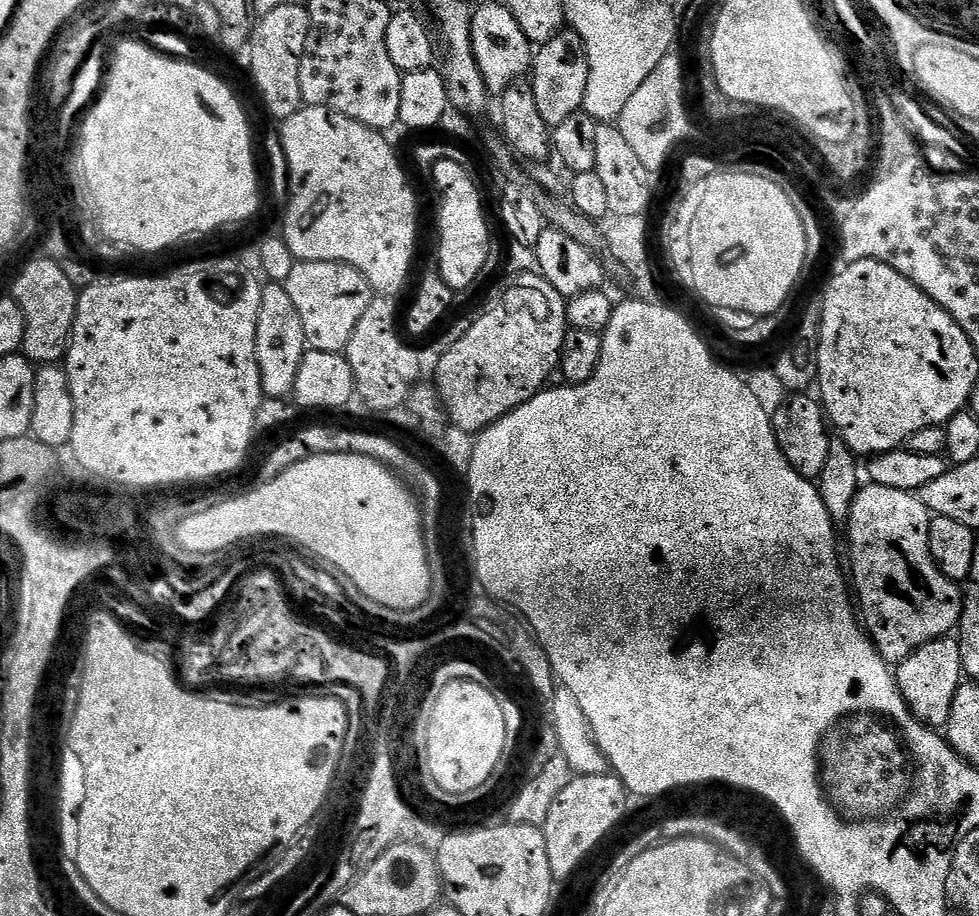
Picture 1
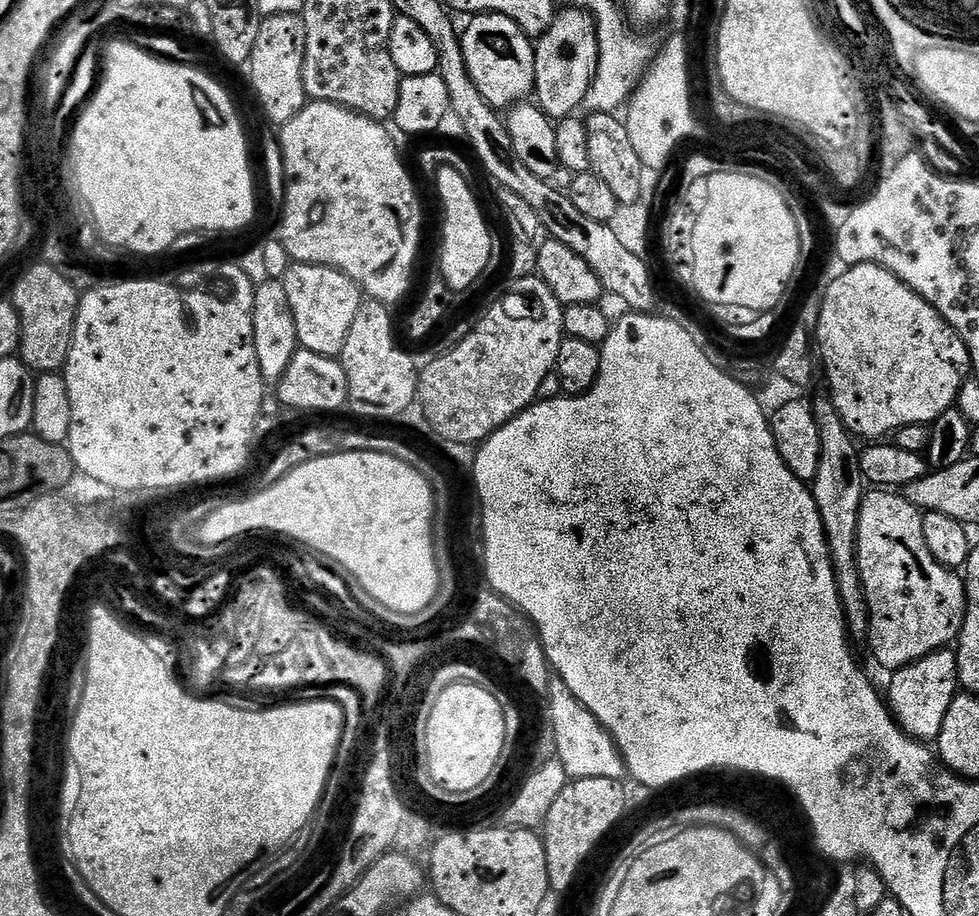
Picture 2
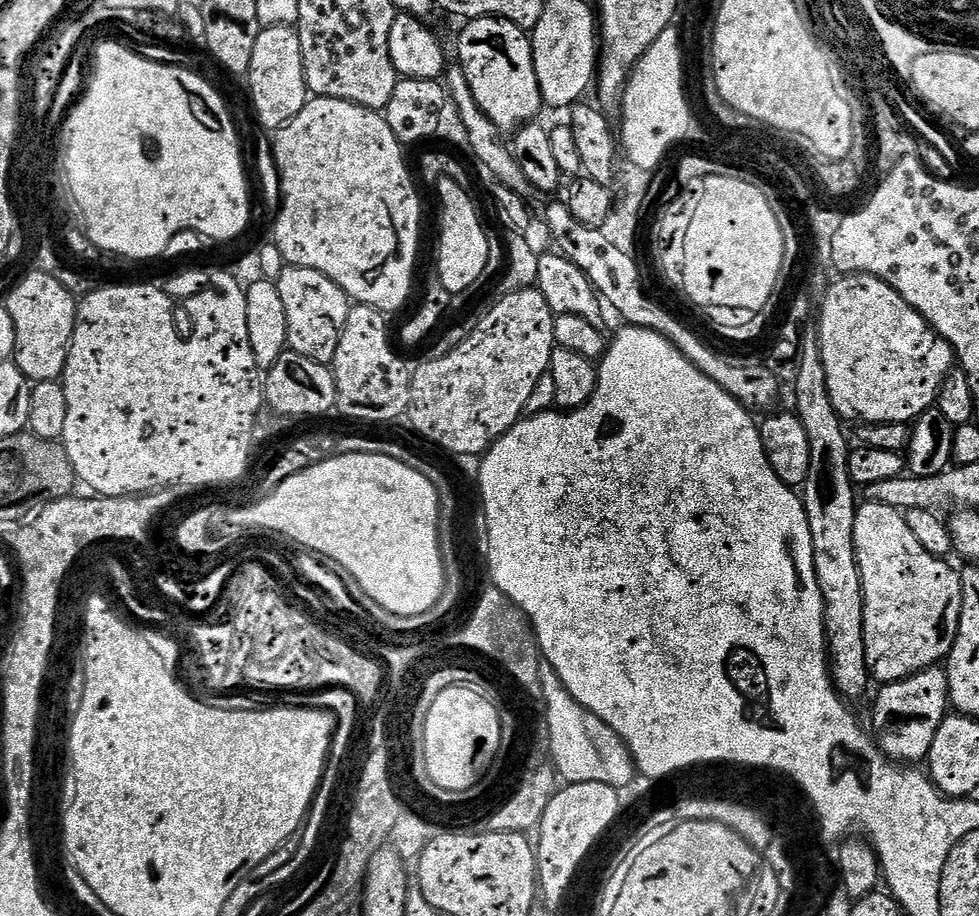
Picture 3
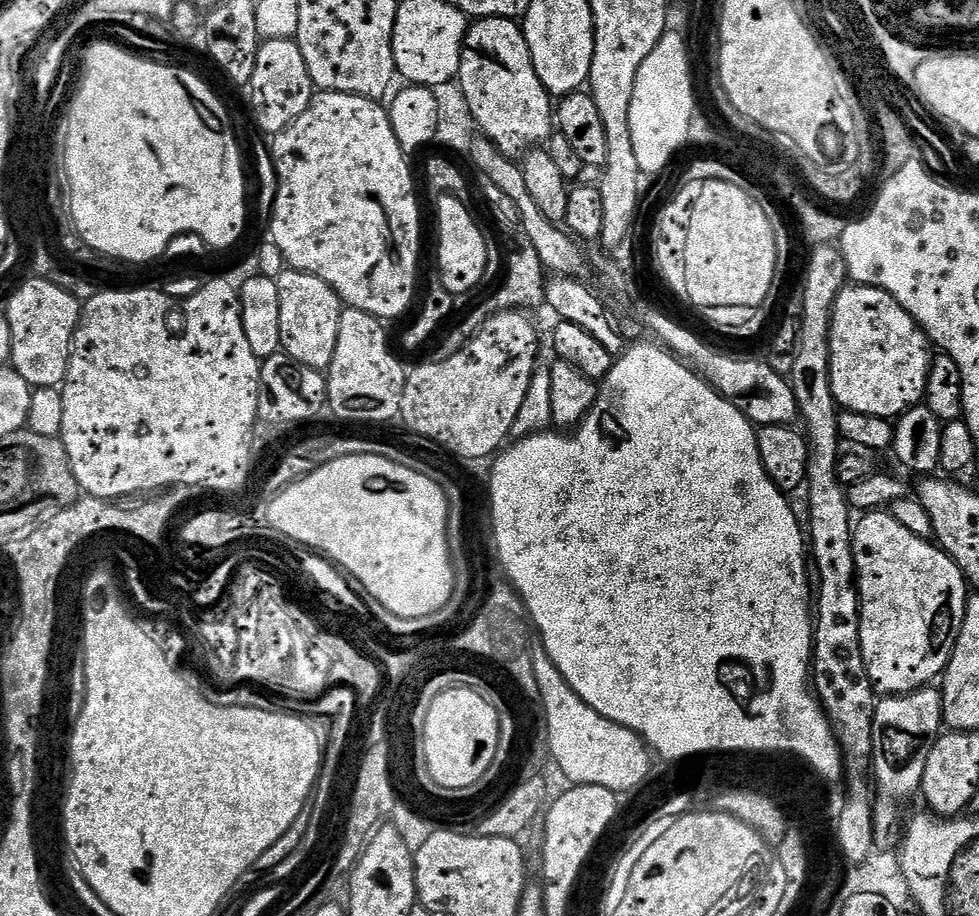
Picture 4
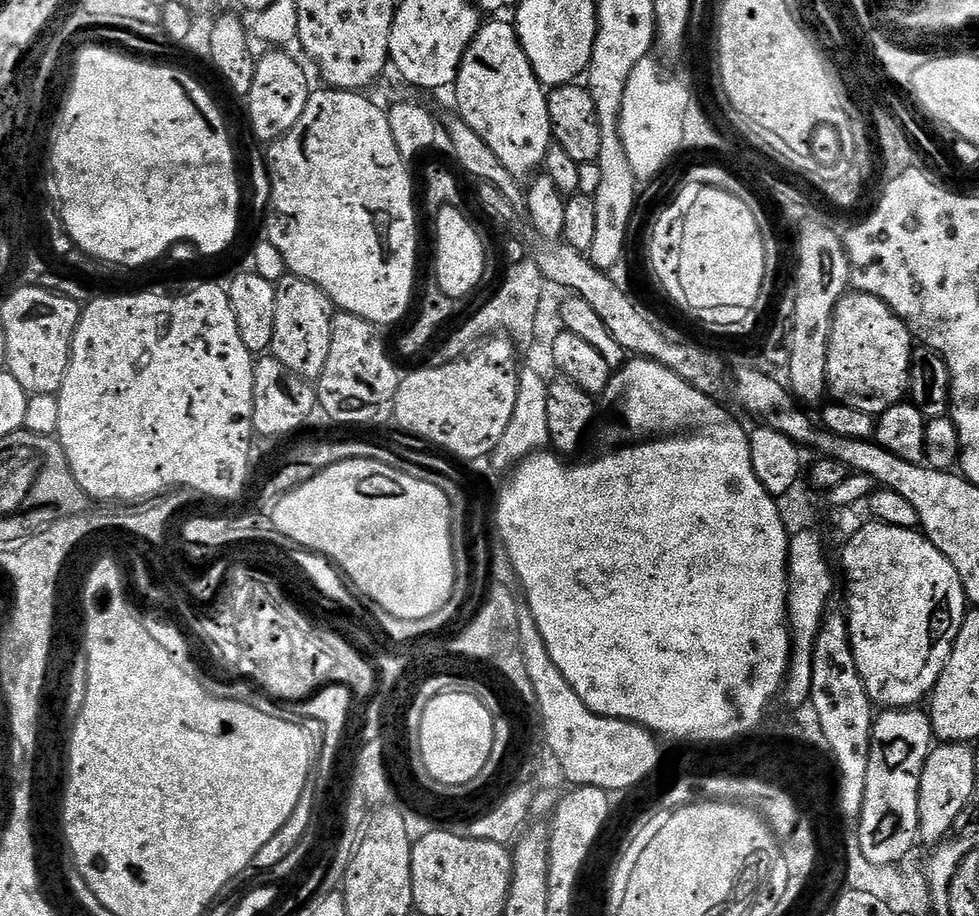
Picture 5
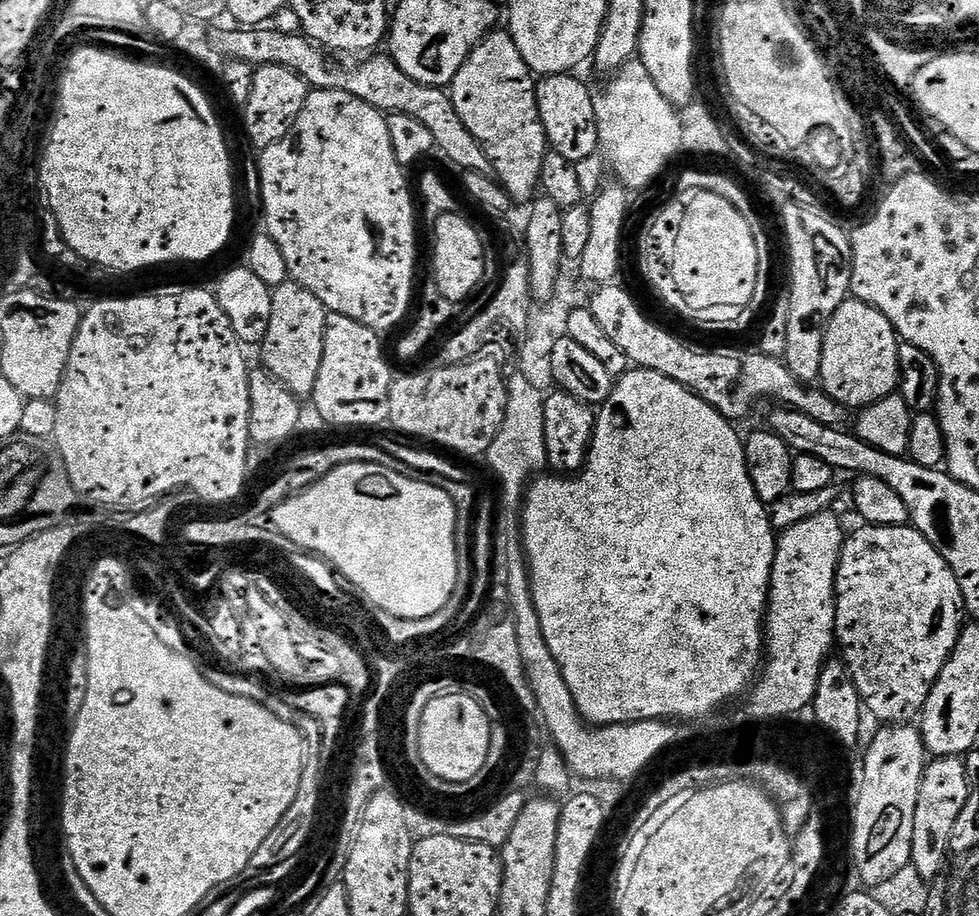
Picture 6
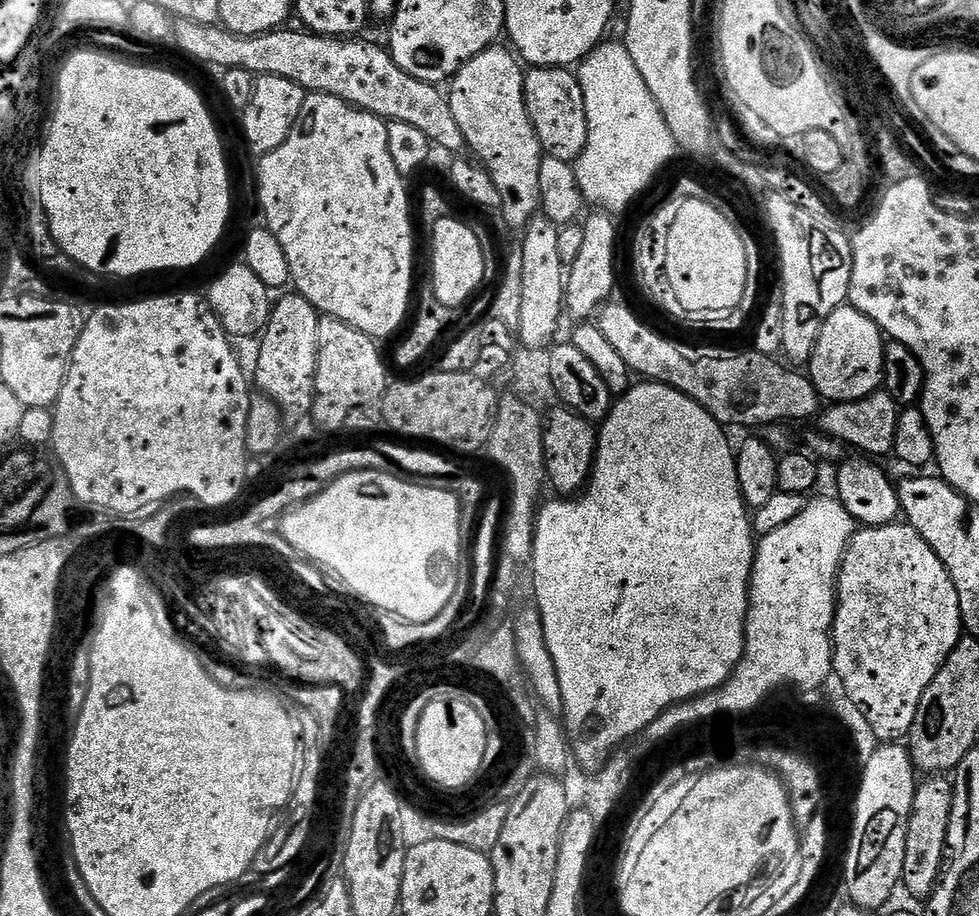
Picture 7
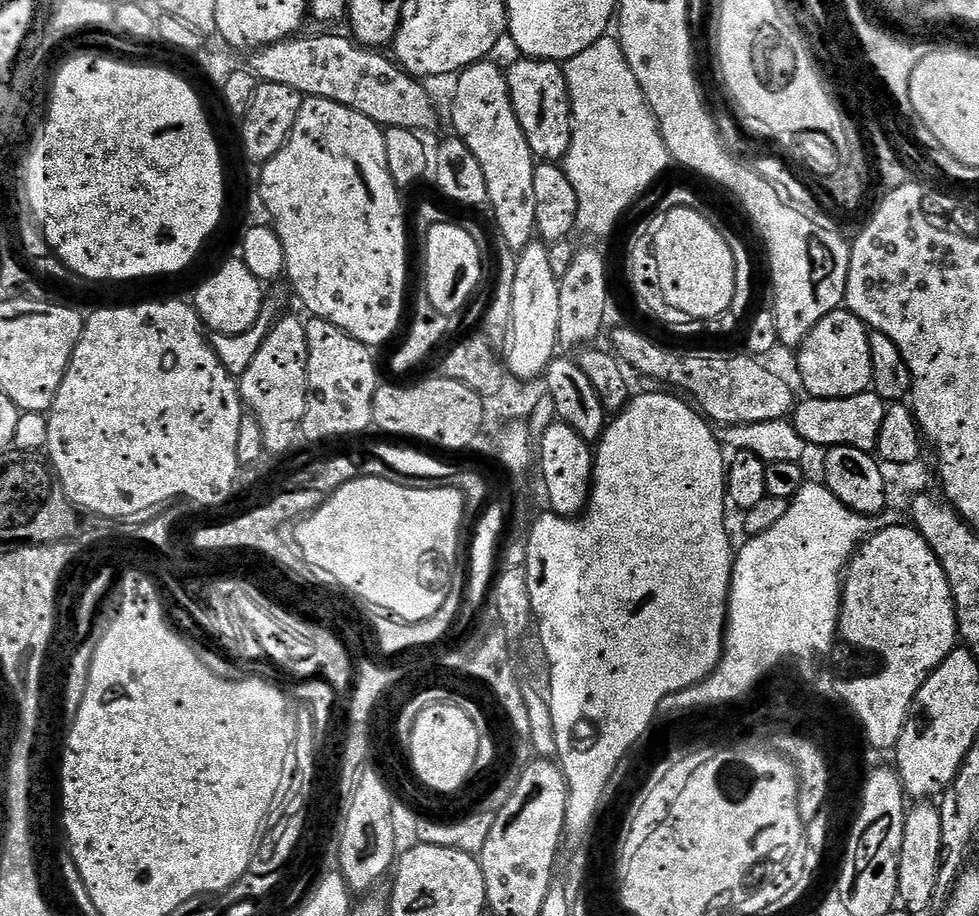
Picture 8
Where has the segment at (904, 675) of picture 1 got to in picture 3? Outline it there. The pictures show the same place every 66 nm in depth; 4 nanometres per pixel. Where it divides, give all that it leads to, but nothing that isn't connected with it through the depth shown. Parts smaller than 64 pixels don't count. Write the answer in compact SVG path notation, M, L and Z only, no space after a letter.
M940 666L927 668L879 690L870 728L884 755L893 762L927 761L930 746L934 746L934 734L938 734L938 726L942 726L950 712L947 671Z

